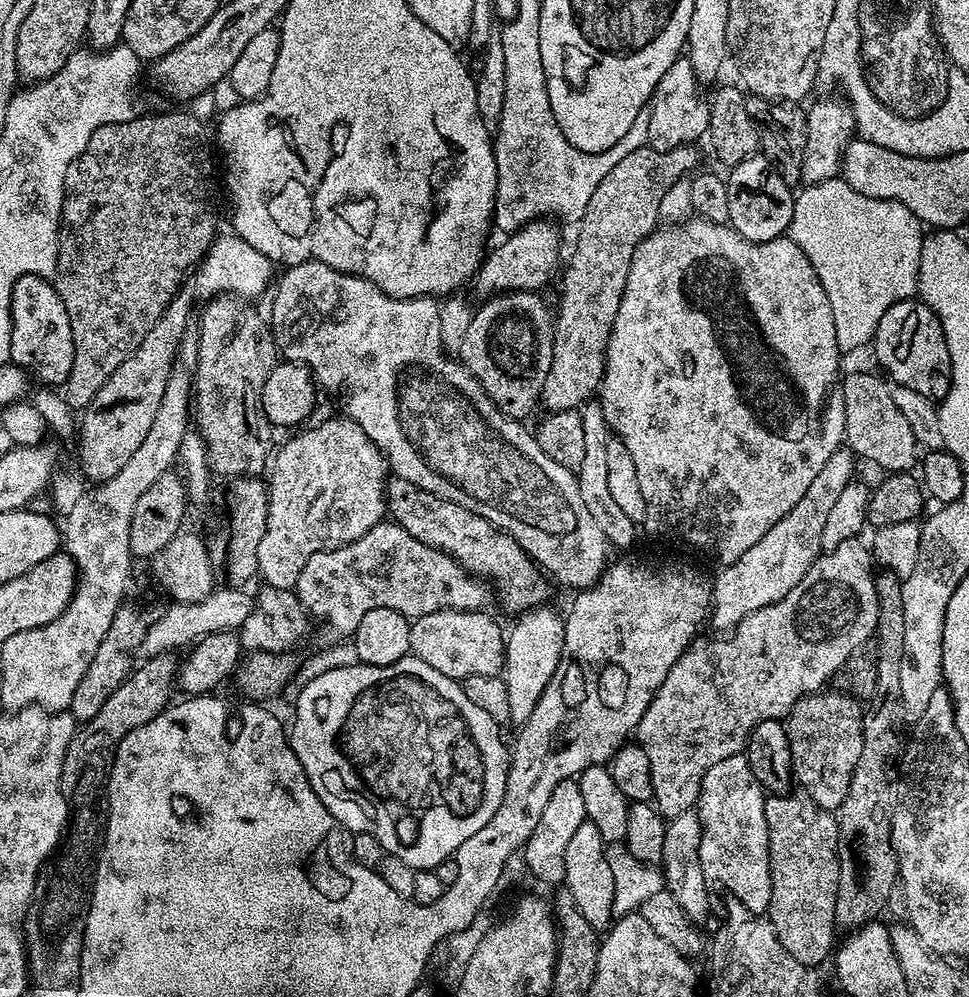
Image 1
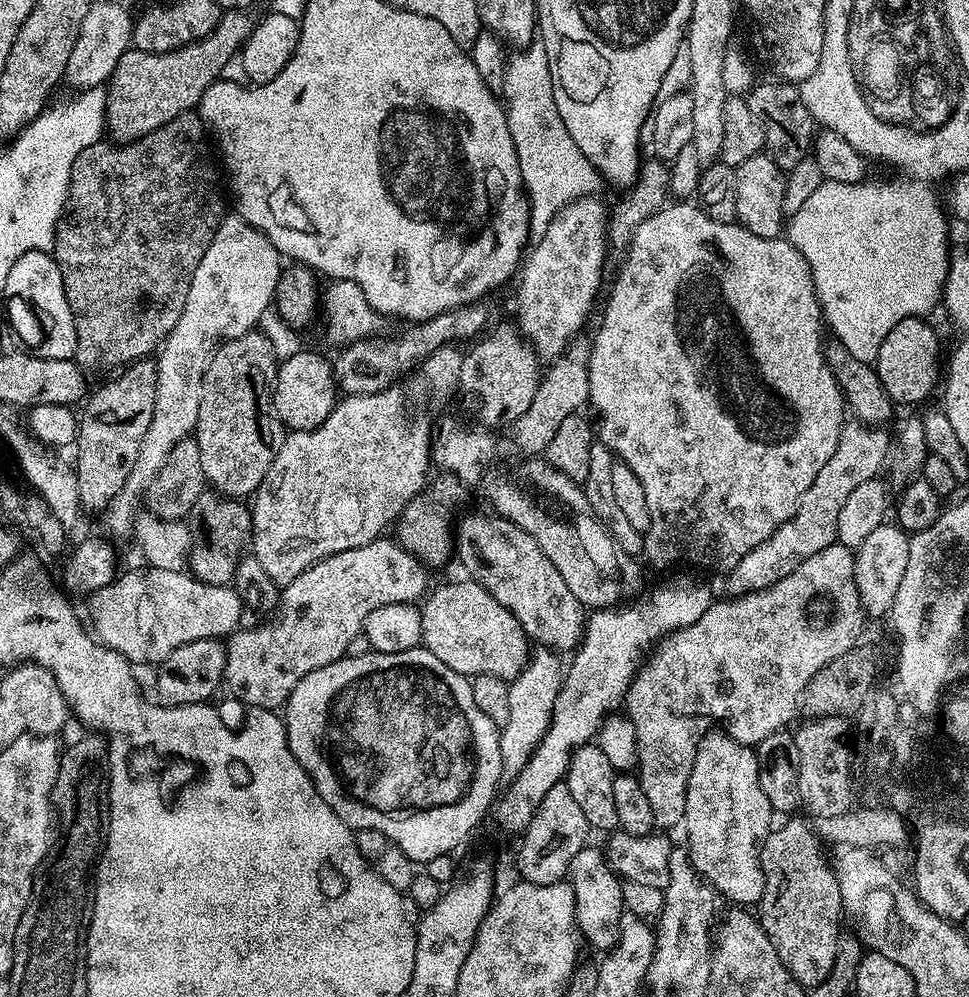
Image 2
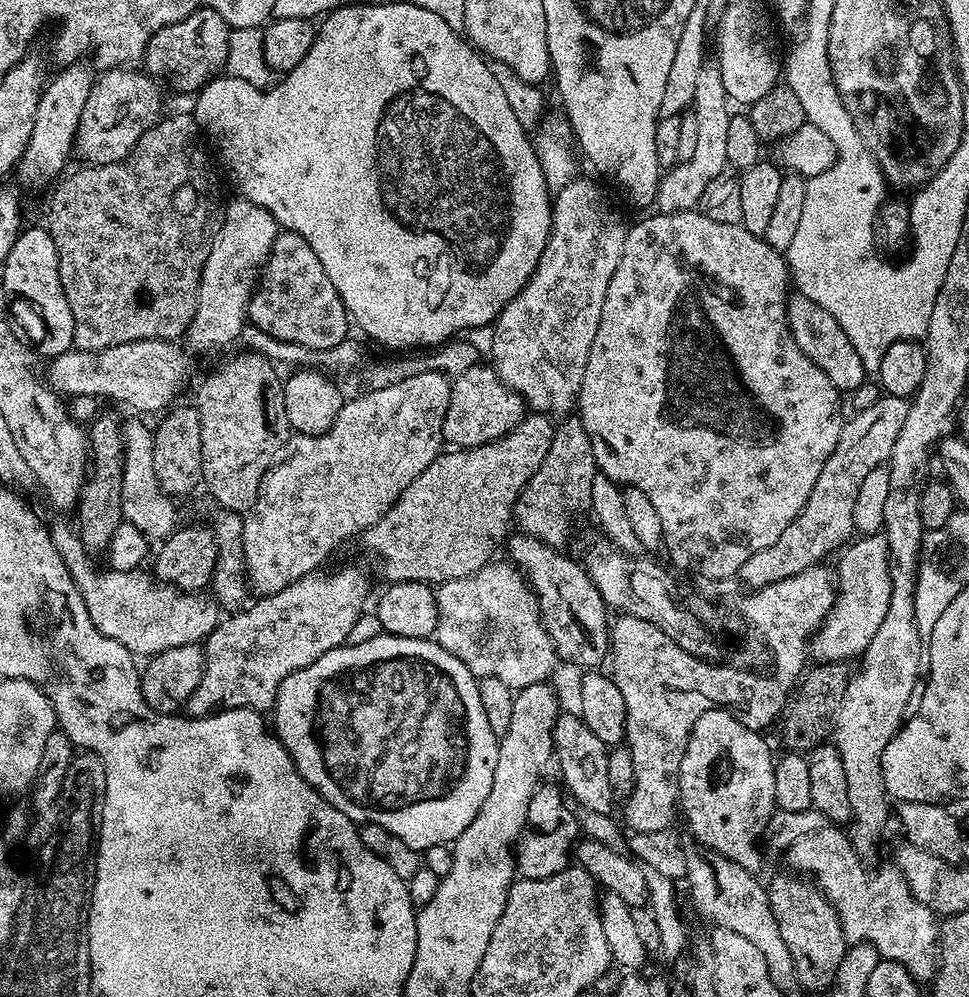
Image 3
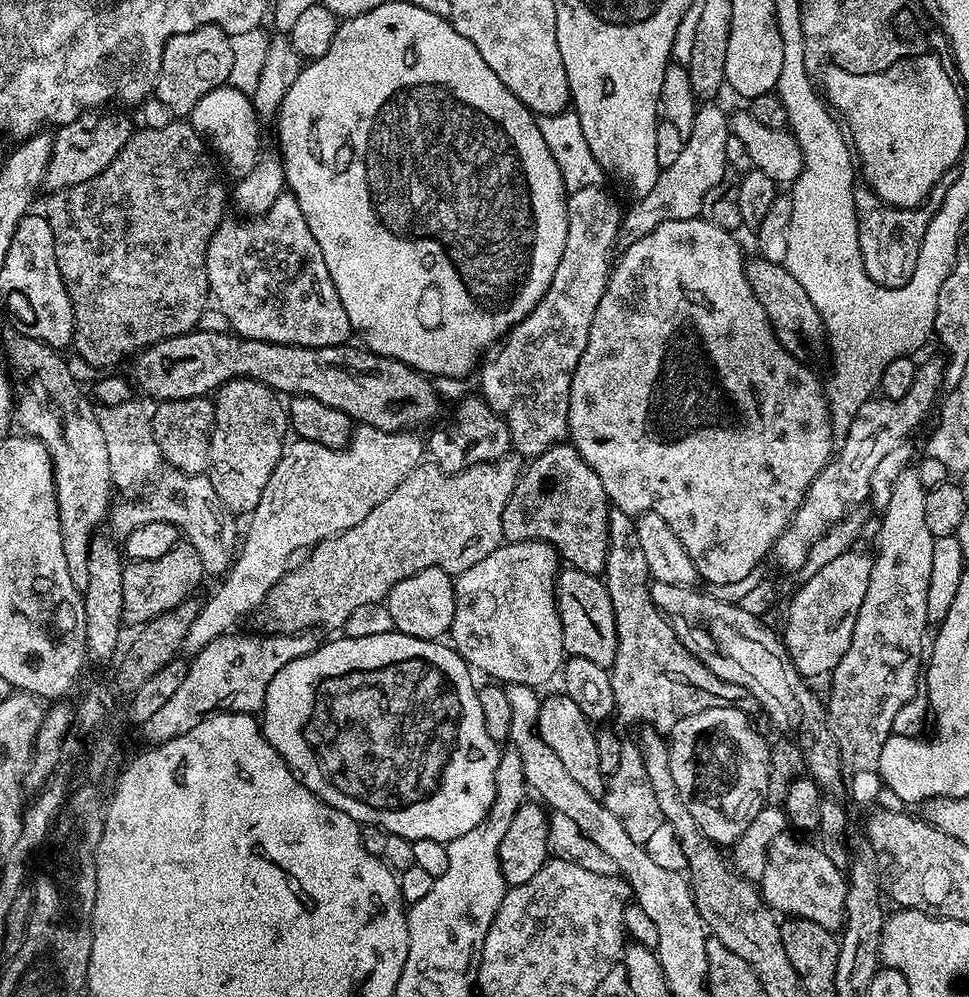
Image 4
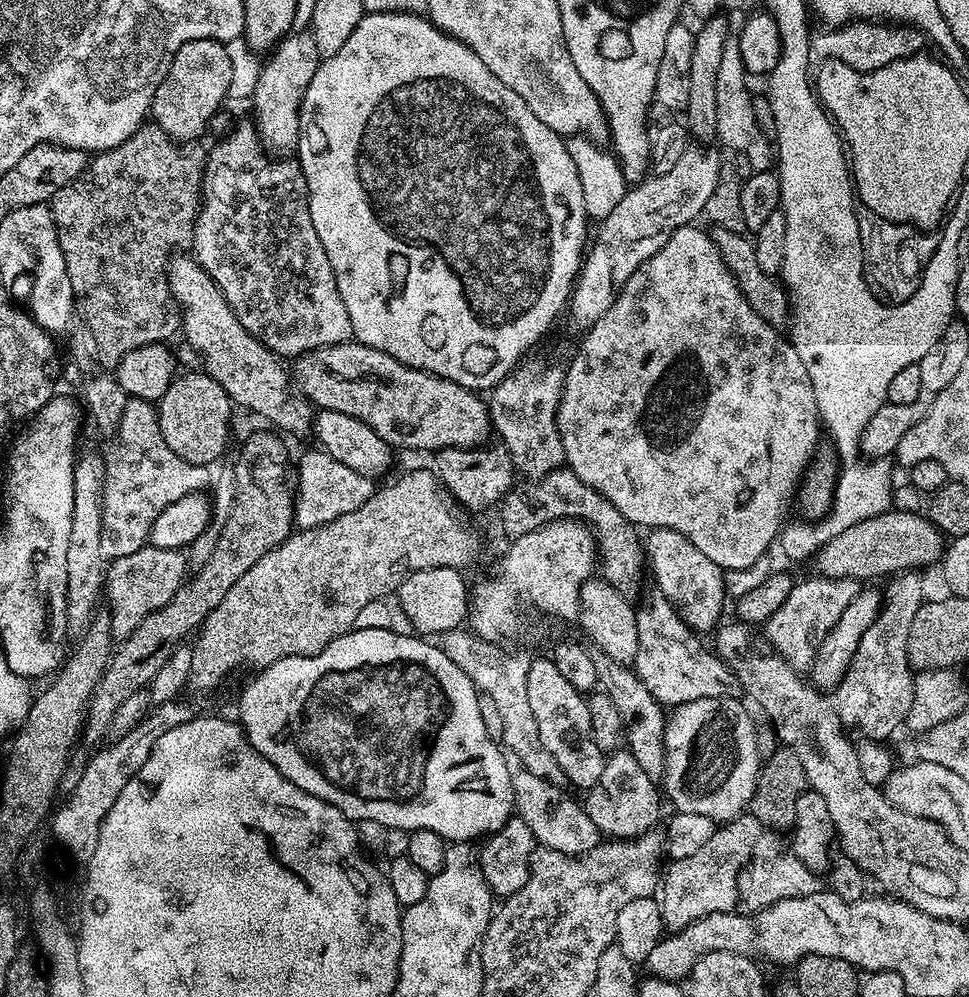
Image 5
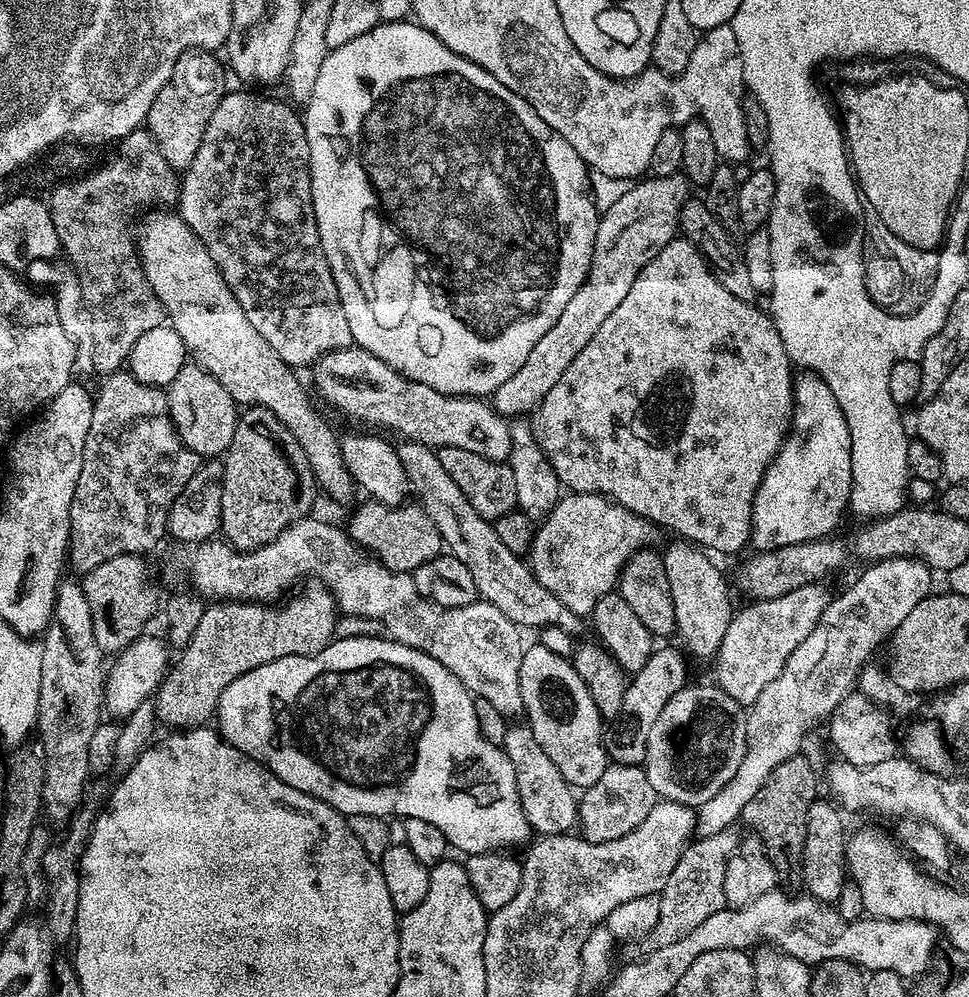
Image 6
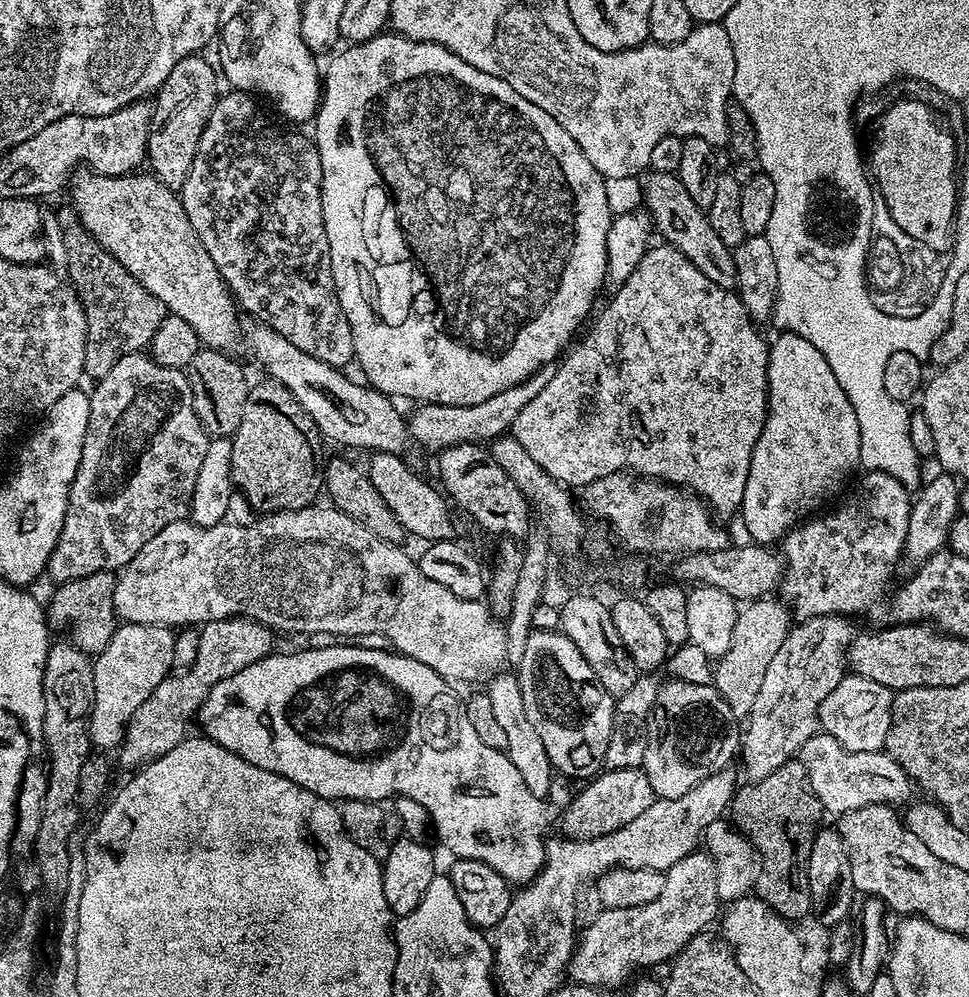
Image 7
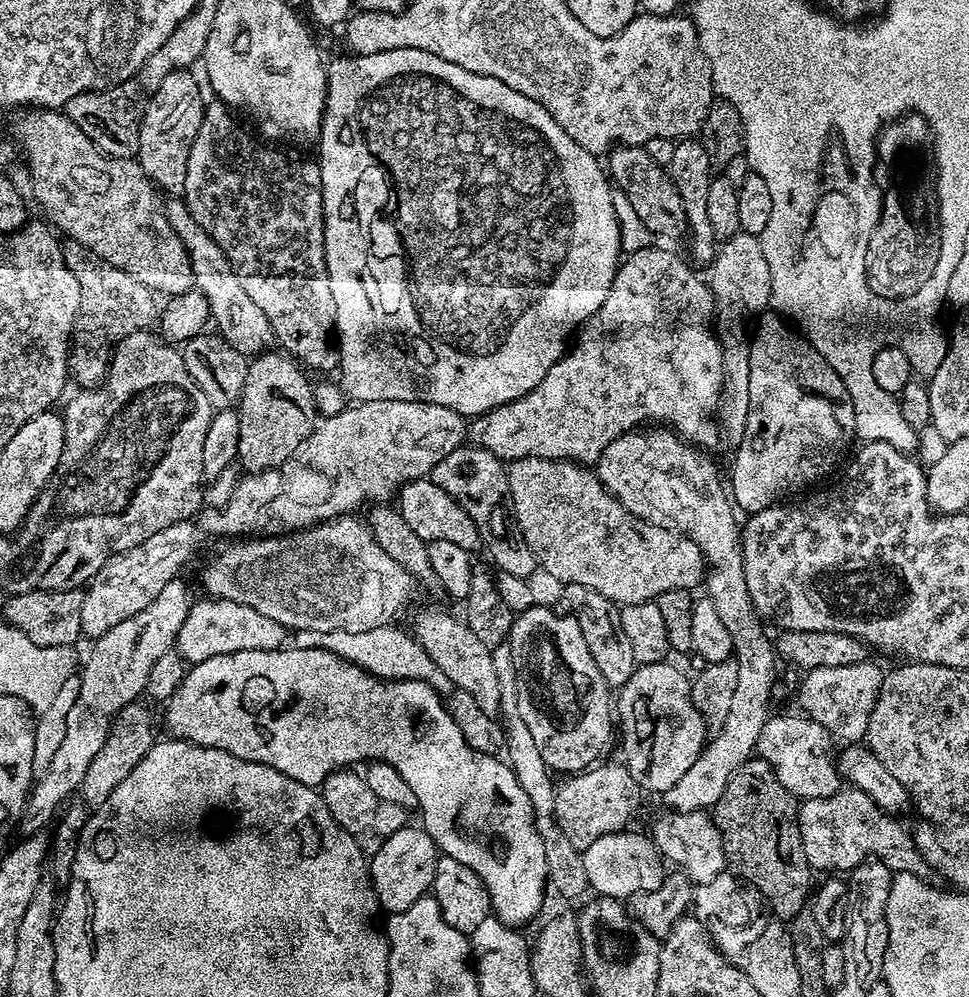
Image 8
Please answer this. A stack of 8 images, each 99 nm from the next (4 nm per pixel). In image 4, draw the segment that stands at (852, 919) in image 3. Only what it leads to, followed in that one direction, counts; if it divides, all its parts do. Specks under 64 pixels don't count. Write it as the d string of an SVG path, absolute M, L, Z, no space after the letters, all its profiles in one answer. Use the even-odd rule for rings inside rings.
M785 830L774 838L768 847L766 868L758 881L761 896L765 904L777 914L787 914L792 918L801 918L822 926L827 932L836 934L844 927L846 913L844 903L848 893L848 881L845 873L818 846L812 848L799 840L799 835Z

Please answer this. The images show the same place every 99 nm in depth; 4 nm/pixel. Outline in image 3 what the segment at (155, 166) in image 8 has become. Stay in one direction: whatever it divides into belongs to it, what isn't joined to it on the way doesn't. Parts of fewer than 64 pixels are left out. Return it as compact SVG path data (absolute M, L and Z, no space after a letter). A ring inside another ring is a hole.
M200 8L194 14L182 18L182 22L162 26L162 30L150 38L144 51L143 67L152 74L161 72L178 91L195 94L225 71L229 31L222 14L209 8Z

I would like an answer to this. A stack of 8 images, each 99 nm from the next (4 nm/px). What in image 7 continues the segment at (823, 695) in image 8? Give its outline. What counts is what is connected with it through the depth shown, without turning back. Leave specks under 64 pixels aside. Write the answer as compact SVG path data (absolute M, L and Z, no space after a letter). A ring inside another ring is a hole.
M846 674L823 699L817 721L825 735L832 736L844 749L852 753L879 752L884 748L886 734L892 721L892 689L860 675Z

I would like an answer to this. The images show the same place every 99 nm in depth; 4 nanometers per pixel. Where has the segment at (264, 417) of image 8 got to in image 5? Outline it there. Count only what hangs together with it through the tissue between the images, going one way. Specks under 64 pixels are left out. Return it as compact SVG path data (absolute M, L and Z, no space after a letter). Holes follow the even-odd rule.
M267 431L250 433L236 456L236 469L230 473L234 481L236 501L232 503L230 514L223 517L221 524L224 525L218 529L218 544L210 562L183 583L177 593L166 602L166 606L147 615L139 623L137 630L121 641L113 651L98 686L94 686L94 694L88 699L88 710L82 725L82 744L84 740L88 750L95 749L101 743L99 740L105 739L110 720L117 713L118 706L126 698L149 687L158 670L168 660L170 645L183 641L180 640L183 636L191 637L212 613L214 606L222 602L230 586L234 586L234 582L238 582L238 578L242 578L242 574L246 574L250 566L263 560L265 554L292 535L294 488L290 483L288 452L279 440L281 437L275 431Z

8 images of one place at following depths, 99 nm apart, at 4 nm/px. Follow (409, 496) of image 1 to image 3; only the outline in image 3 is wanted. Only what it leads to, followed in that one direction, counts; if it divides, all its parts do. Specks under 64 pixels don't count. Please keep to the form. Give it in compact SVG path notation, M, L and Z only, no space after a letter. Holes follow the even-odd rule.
M512 534L507 537L507 559L518 566L525 581L530 585L540 607L540 621L544 623L546 634L550 634L550 642L554 646L557 657L568 664L577 664L580 670L596 670L600 663L607 661L610 656L610 612L604 599L598 594L594 582L588 577L587 571L579 563L576 564L563 551L551 548L533 536Z

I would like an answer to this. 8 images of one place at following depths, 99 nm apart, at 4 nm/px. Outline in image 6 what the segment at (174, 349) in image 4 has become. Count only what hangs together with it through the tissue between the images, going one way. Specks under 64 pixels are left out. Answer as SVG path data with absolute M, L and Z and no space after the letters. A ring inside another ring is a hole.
M355 346L328 352L321 360L311 365L310 372L317 390L334 407L356 420L366 420L370 424L377 424L380 428L389 428L390 431L397 432L400 438L424 444L427 448L470 450L470 454L482 454L482 458L490 458L490 462L499 464L509 459L511 454L509 421L499 416L487 399L474 396L444 396L438 390L430 390L430 386L422 386L422 382L414 382L406 378L398 370L394 370L394 366L386 366L382 358L374 358L374 354Z

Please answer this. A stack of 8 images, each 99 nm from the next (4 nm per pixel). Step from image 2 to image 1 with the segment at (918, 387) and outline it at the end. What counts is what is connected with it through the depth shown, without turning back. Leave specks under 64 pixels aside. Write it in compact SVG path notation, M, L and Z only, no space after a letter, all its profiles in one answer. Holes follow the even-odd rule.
M919 299L900 300L882 314L874 337L875 348L876 360L885 368L883 371L893 385L909 387L935 402L946 398L952 385L950 350L946 350L940 319Z

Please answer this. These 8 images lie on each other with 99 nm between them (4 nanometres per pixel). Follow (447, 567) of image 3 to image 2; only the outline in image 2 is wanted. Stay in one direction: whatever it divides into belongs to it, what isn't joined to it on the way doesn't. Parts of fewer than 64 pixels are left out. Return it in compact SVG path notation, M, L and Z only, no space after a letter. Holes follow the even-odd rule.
M576 338L556 359L551 361L551 366L541 375L540 385L534 394L534 402L526 409L526 414L515 417L512 424L512 440L516 448L528 458L536 458L547 453L554 433L564 419L577 415L583 404L589 403L588 398L588 363L592 353L592 345L587 339ZM440 474L431 484L432 481L404 507L395 521L394 536L410 555L418 558L429 569L435 570L442 567L448 559L453 559L454 517L457 515L456 507L464 500L466 488L455 474Z

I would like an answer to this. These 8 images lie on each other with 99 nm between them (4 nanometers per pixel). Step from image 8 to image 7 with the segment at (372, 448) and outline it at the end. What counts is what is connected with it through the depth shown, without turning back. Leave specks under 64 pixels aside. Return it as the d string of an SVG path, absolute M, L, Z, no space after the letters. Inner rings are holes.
M551 367L540 368L529 380L515 384L510 390L502 390L502 394L494 394L494 398L486 398L486 402L478 402L474 406L446 406L445 404L426 404L417 407L417 412L408 420L408 430L413 441L416 440L433 454L439 454L445 448L453 448L459 444L479 444L491 442L498 436L505 435L511 429L514 418L528 403L538 398L553 374Z

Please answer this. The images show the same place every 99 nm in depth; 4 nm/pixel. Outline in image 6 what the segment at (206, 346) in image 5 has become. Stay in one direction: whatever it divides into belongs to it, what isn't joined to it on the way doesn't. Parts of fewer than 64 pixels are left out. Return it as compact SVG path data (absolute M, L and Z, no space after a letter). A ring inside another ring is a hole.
M152 210L145 216L148 217L138 224L140 265L154 294L162 302L170 325L185 343L187 355L218 378L237 405L274 410L298 438L316 476L319 491L340 504L350 503L358 489L344 465L338 432L312 405L292 365L281 358L278 350L274 350L258 330L254 330L250 318L246 318L246 310L238 306L238 298L234 298L214 258L210 258L210 250L206 250L198 234L194 234L175 211Z

